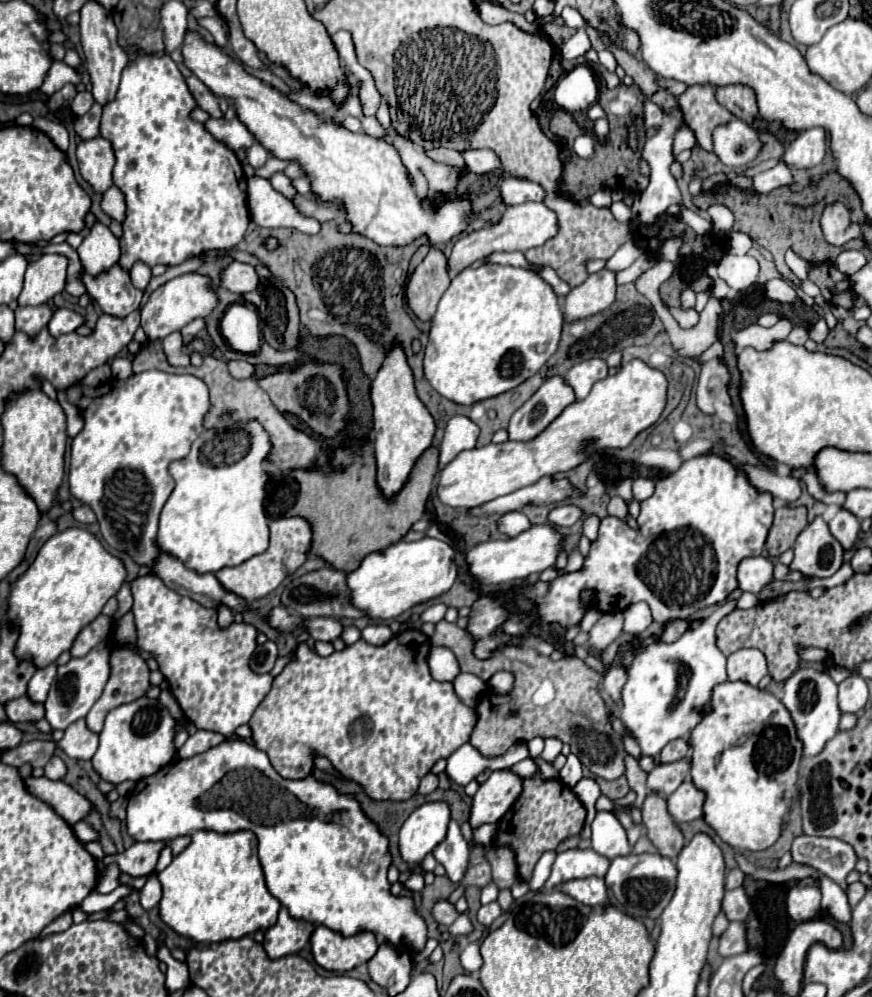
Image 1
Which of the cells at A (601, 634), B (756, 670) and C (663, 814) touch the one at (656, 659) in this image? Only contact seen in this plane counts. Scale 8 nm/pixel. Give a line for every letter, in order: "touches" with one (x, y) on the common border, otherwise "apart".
A: apart
B: touches (725, 669)
C: apart

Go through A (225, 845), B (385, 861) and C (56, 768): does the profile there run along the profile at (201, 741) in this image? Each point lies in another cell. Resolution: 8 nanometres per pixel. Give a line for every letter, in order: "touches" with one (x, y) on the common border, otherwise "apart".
A: apart
B: touches (203, 751)
C: apart

